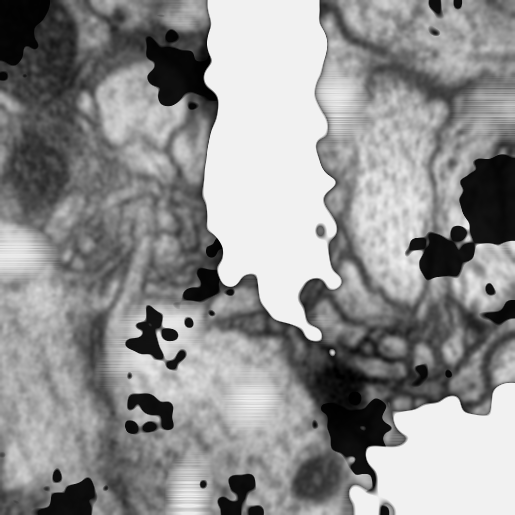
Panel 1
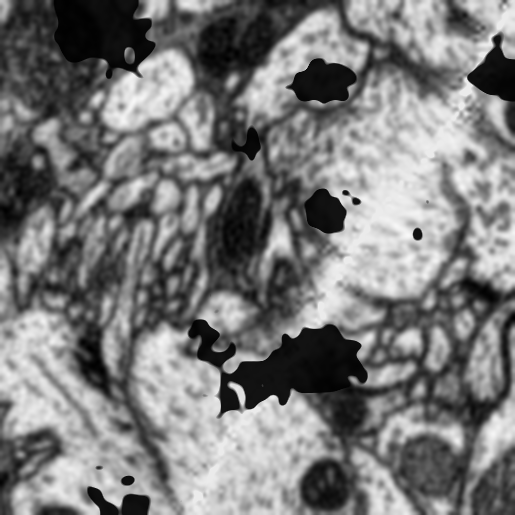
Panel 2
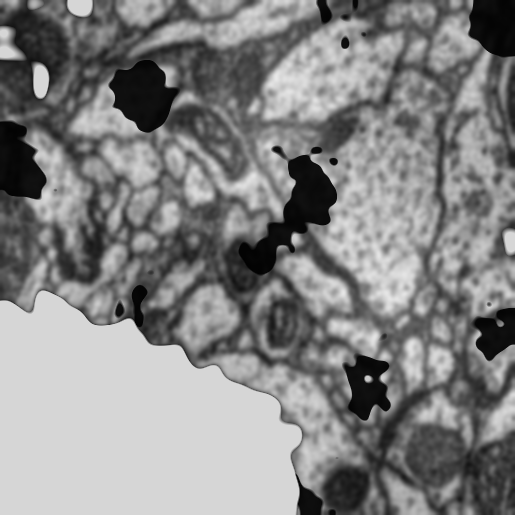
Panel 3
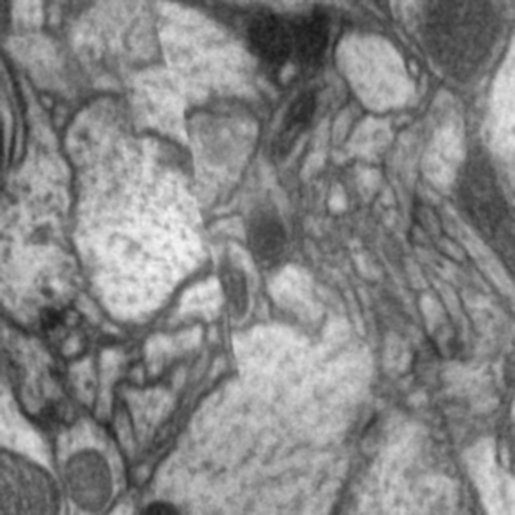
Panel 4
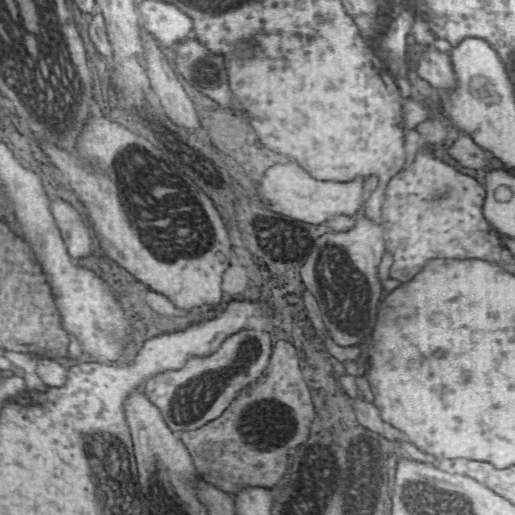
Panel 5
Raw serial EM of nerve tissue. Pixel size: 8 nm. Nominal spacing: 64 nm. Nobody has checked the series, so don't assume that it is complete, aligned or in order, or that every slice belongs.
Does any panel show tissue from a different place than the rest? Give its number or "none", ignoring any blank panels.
5

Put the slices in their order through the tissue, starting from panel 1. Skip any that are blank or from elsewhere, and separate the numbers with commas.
1, 2, 4, 3

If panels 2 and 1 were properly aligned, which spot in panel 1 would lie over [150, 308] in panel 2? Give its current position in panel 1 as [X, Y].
[160, 295]

